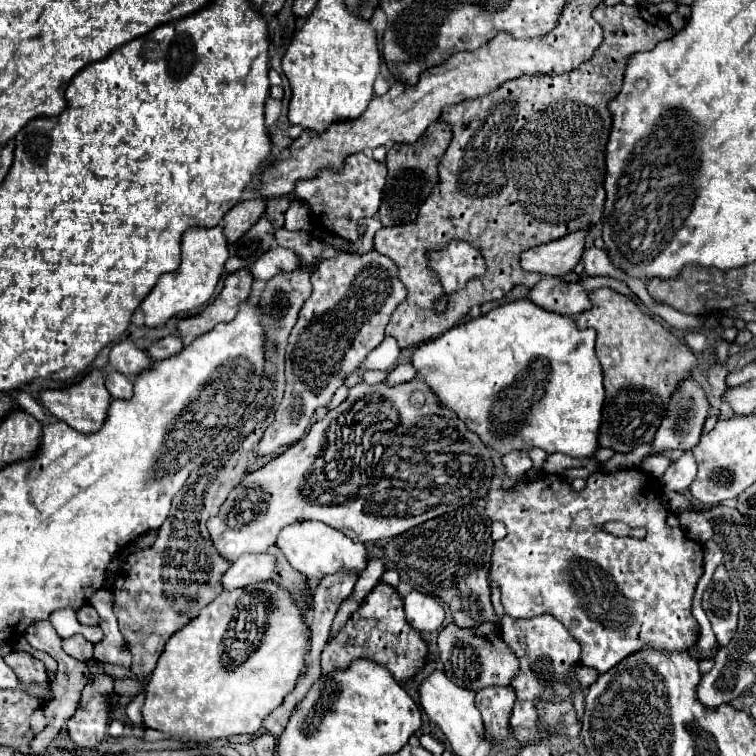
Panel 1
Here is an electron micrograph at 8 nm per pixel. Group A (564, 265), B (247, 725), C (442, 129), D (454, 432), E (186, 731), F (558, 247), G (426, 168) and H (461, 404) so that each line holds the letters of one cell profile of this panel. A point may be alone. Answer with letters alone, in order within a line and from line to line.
A F
B E
C G
D
H

